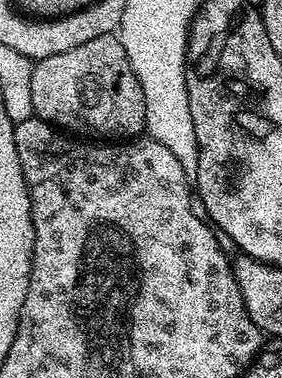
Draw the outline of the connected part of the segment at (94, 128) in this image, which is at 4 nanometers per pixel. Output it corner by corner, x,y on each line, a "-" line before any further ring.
114,34
93,37
93,41
85,41
85,45
77,45
77,49
38,60
31,69
29,90
33,93
34,118
43,119
72,136
90,137
95,141
126,141
146,132
145,93
141,93
137,73
133,73
133,65
129,65
129,57

